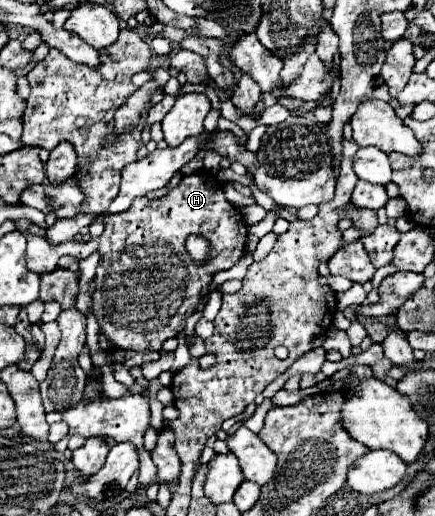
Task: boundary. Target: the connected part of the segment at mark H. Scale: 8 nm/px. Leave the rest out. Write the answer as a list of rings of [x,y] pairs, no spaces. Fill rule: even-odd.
[[[202,171],[194,175],[186,175],[178,187],[174,187],[162,199],[150,201],[148,197],[138,197],[132,201],[132,207],[124,213],[114,213],[104,217],[104,233],[88,242],[75,240],[58,243],[58,247],[50,247],[46,239],[28,235],[26,263],[28,269],[46,275],[58,267],[58,259],[64,255],[72,255],[76,259],[86,259],[92,253],[100,253],[100,263],[96,269],[96,289],[92,293],[94,305],[92,313],[98,319],[100,329],[106,333],[108,341],[118,349],[130,351],[160,351],[162,343],[170,337],[176,337],[184,329],[184,321],[196,311],[198,301],[202,299],[202,289],[212,283],[212,277],[218,271],[230,269],[242,255],[246,247],[248,227],[242,213],[230,205],[224,197],[220,181],[216,183],[214,175]],[[188,235],[202,235],[210,243],[210,263],[194,263],[186,253]]]

